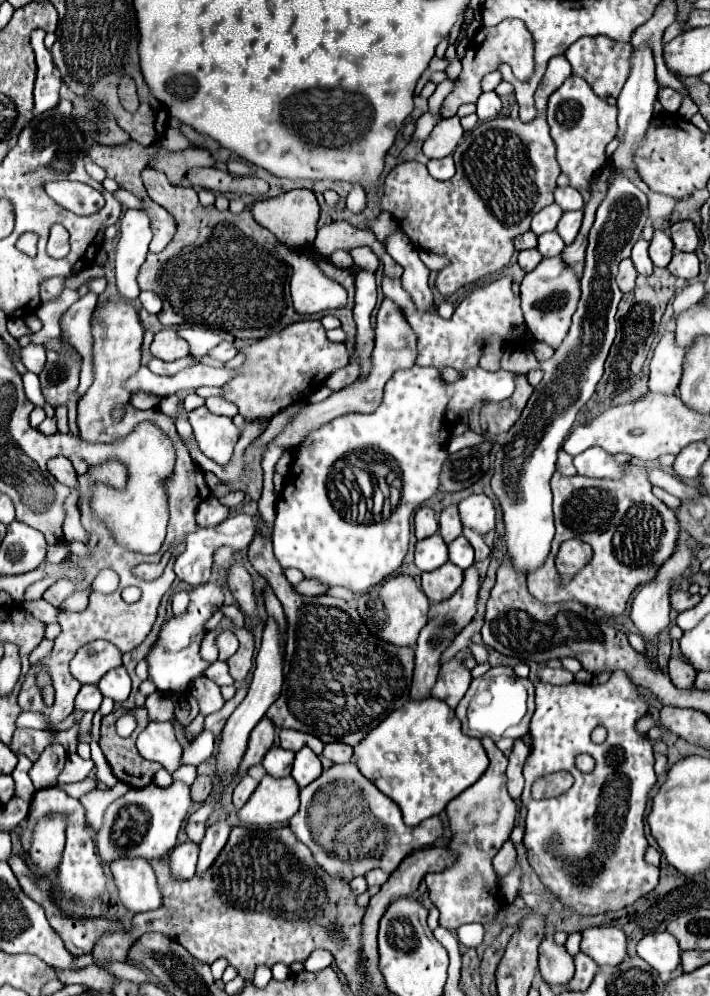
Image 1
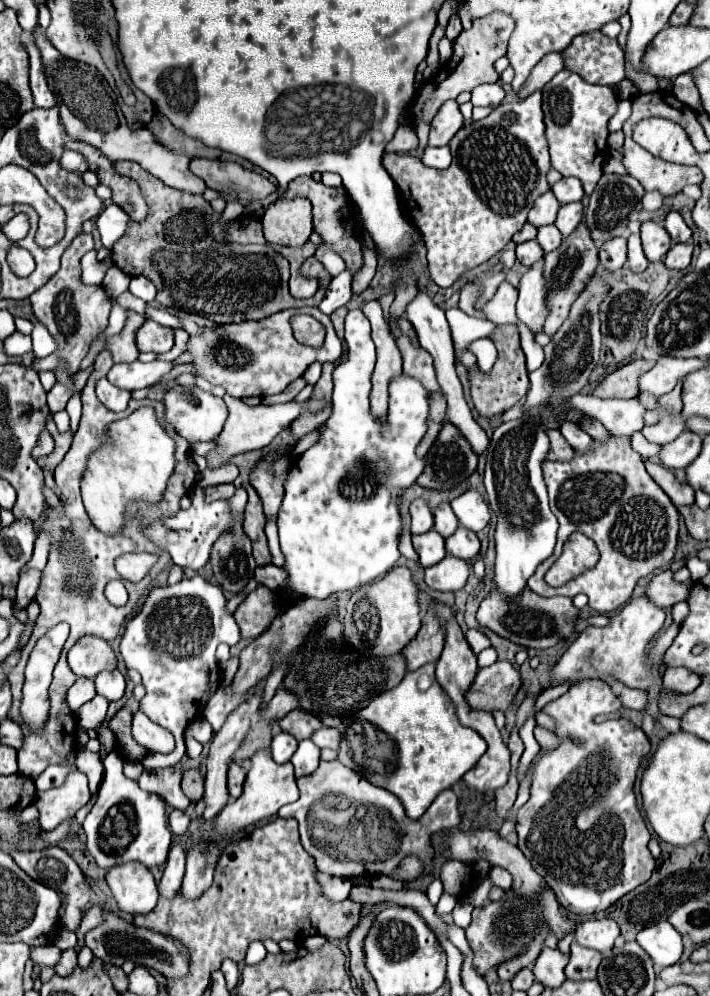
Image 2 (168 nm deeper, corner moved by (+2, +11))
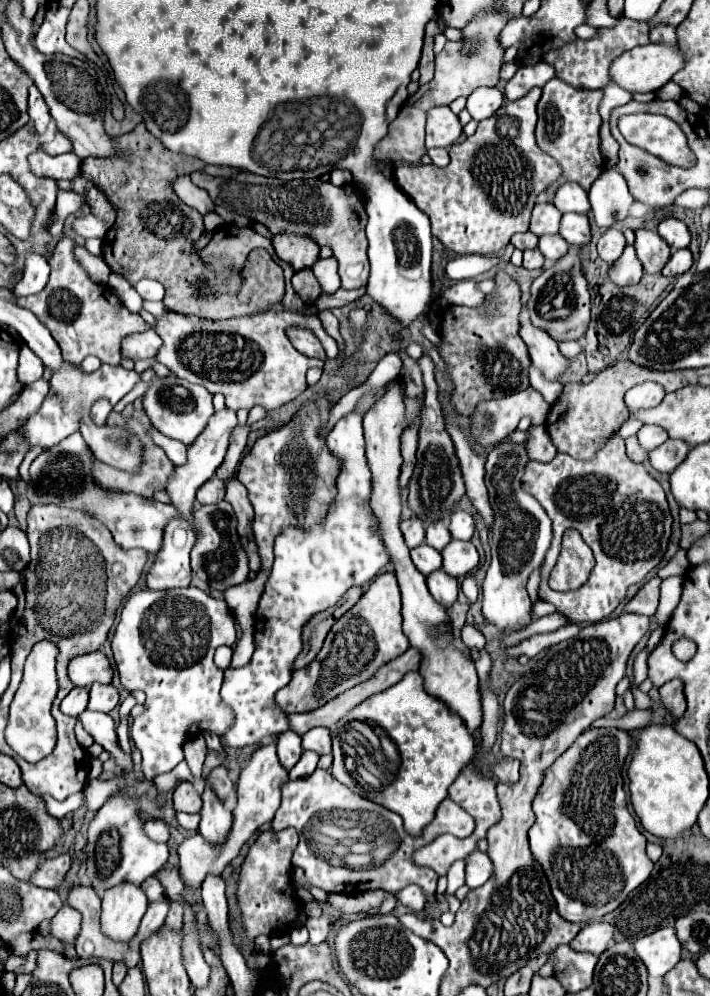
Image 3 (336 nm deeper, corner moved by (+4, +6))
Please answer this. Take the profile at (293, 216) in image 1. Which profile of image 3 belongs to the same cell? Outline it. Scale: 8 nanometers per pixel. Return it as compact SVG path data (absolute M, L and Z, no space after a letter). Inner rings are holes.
M292 233L272 235L272 247L282 261L286 261L294 267L294 271L310 267L312 261L316 261L318 253L320 253L320 247L314 239L302 237L302 235L292 235Z

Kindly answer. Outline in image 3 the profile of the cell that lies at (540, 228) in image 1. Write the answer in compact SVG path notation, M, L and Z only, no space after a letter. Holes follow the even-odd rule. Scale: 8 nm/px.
M538 203L532 211L532 221L530 221L530 231L534 235L554 235L558 233L562 213L552 205L552 203Z

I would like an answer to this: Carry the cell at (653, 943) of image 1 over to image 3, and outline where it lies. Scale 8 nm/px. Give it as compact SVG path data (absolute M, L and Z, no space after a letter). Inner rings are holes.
M664 927L640 937L634 943L634 949L638 957L644 961L650 977L662 979L680 961L682 945L676 937L674 927Z

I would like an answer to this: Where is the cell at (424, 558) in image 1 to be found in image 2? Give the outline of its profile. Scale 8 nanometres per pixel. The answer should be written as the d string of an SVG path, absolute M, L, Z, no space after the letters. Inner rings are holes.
M430 530L430 532L426 532L426 534L412 536L412 542L414 542L414 550L416 550L418 556L420 556L422 568L434 566L434 564L438 564L438 562L446 556L444 538L438 536L438 532L434 532L434 530Z

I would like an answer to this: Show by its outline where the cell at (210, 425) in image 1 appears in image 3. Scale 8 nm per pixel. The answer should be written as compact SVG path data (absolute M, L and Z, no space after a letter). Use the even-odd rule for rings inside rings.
M176 375L170 377L154 377L152 387L144 395L144 411L148 413L150 421L154 427L176 441L182 441L184 445L192 445L196 437L206 429L210 417L214 415L214 405L212 405L212 393L208 393L204 387L188 383Z

